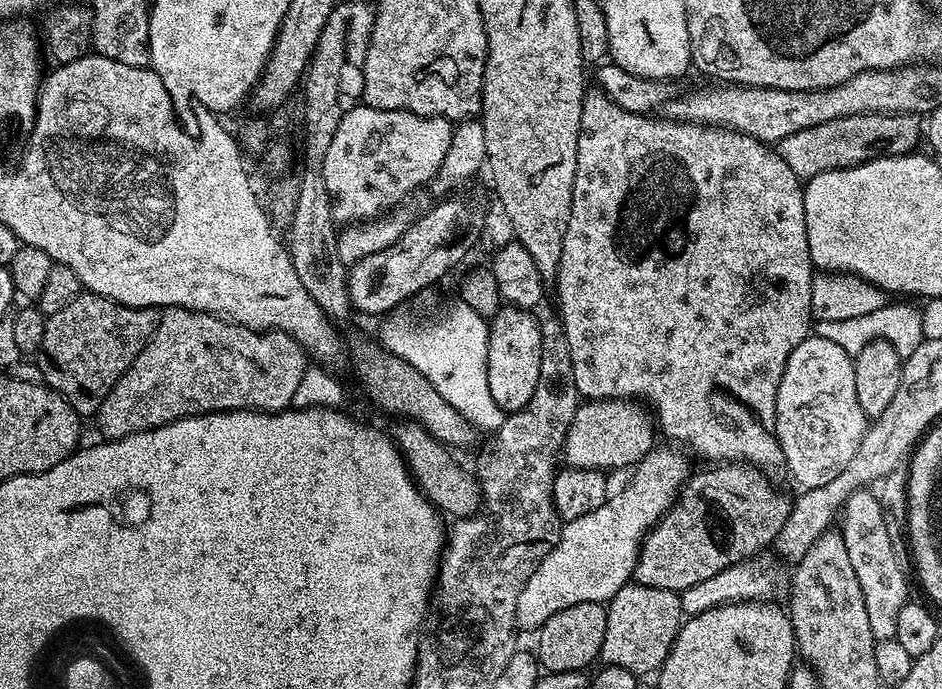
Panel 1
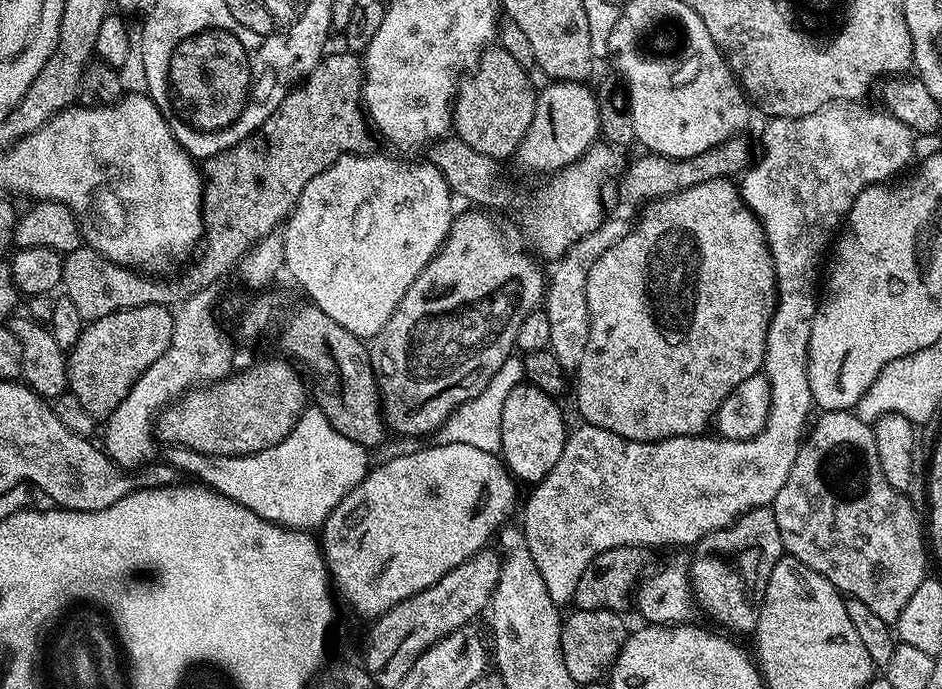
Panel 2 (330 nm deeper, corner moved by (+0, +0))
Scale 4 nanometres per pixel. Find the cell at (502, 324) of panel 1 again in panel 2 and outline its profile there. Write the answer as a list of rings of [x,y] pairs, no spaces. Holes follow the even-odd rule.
[[[527,382],[519,384],[506,397],[502,405],[502,459],[517,481],[525,480],[528,486],[535,486],[554,470],[554,462],[562,458],[562,446],[566,439],[564,416],[557,401]]]

